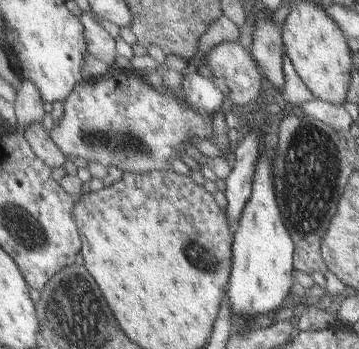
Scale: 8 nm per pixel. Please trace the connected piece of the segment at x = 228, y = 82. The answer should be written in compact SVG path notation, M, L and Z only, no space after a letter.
M238 39L234 41L223 40L216 46L213 46L208 55L208 62L206 63L212 71L214 76L214 83L222 91L227 99L232 99L236 105L246 106L251 102L255 102L261 93L266 93L261 88L261 74L260 67L255 61L252 52L249 53Z

